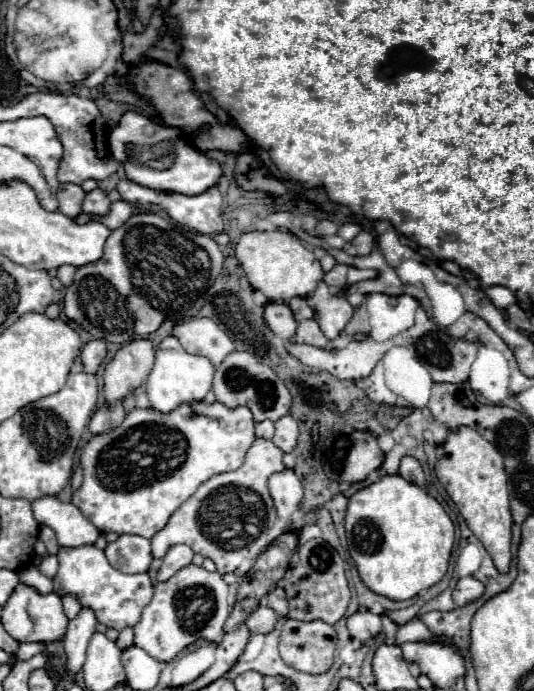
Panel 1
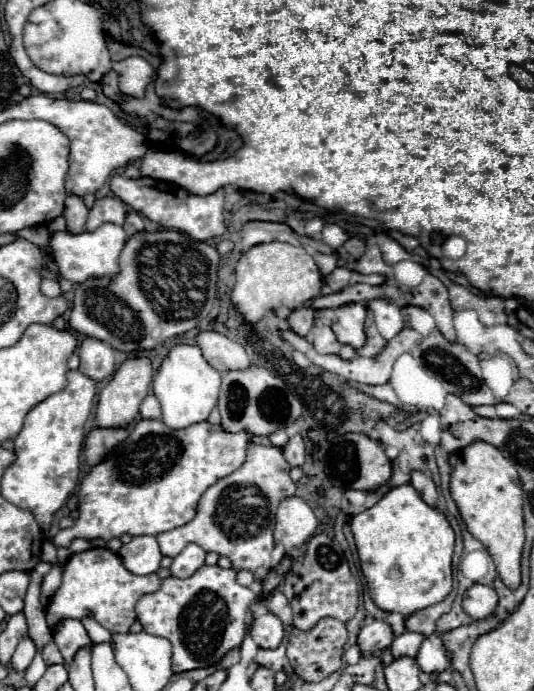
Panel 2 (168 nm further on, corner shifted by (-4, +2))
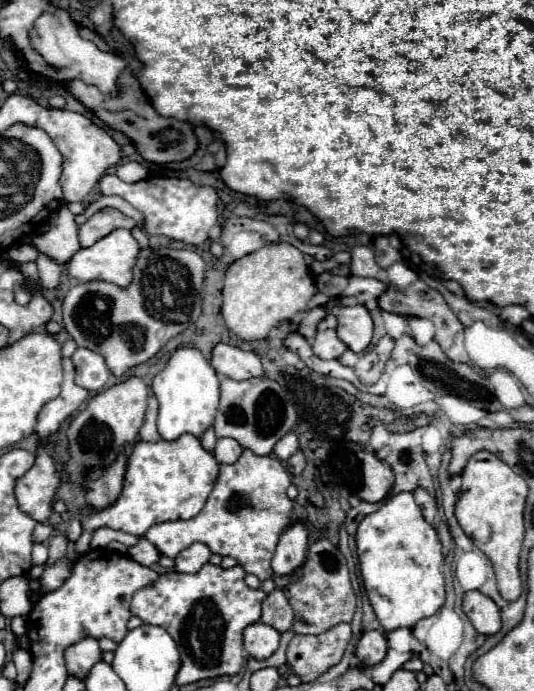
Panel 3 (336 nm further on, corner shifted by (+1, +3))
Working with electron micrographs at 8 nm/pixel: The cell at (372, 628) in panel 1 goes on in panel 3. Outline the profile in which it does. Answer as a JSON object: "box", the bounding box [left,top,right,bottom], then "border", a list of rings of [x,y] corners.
{"box":[355,631,387,667],"border":[[[367,631],[357,643],[355,655],[361,659],[365,667],[373,667],[381,663],[387,655],[387,637],[383,631]]]}

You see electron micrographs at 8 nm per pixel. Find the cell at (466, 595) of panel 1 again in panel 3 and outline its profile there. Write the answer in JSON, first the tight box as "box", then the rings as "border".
{"box":[463,591,501,635],"border":[[[467,591],[463,599],[463,611],[481,635],[495,635],[501,629],[499,609],[487,595],[479,591]]]}

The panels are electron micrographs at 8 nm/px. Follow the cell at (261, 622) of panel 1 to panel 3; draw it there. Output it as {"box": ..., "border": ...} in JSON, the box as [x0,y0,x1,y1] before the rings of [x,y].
{"box":[243,623,279,659],"border":[[[253,623],[245,629],[243,633],[243,645],[245,645],[245,651],[253,657],[253,659],[267,659],[269,655],[273,655],[279,647],[279,633],[265,625],[265,623]]]}

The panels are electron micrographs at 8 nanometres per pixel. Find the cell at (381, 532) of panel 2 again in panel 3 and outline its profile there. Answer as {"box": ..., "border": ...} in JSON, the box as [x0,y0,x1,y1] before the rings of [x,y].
{"box":[357,493,445,633],"border":[[[413,493],[389,497],[379,511],[359,523],[357,555],[369,603],[385,633],[413,627],[419,619],[431,617],[443,607],[445,583],[441,573],[441,543],[437,531],[423,519],[421,509],[415,505]]]}

